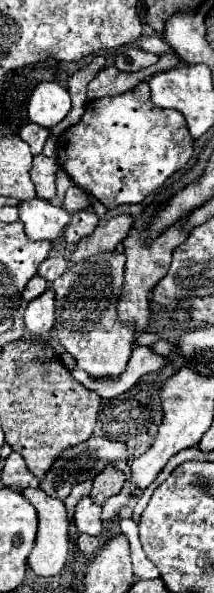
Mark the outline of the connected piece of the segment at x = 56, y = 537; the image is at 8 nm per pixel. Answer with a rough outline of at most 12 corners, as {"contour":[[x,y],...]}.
{"contour":[[42,489],[22,495],[38,511],[28,565],[40,577],[58,575],[68,559],[66,509]]}

